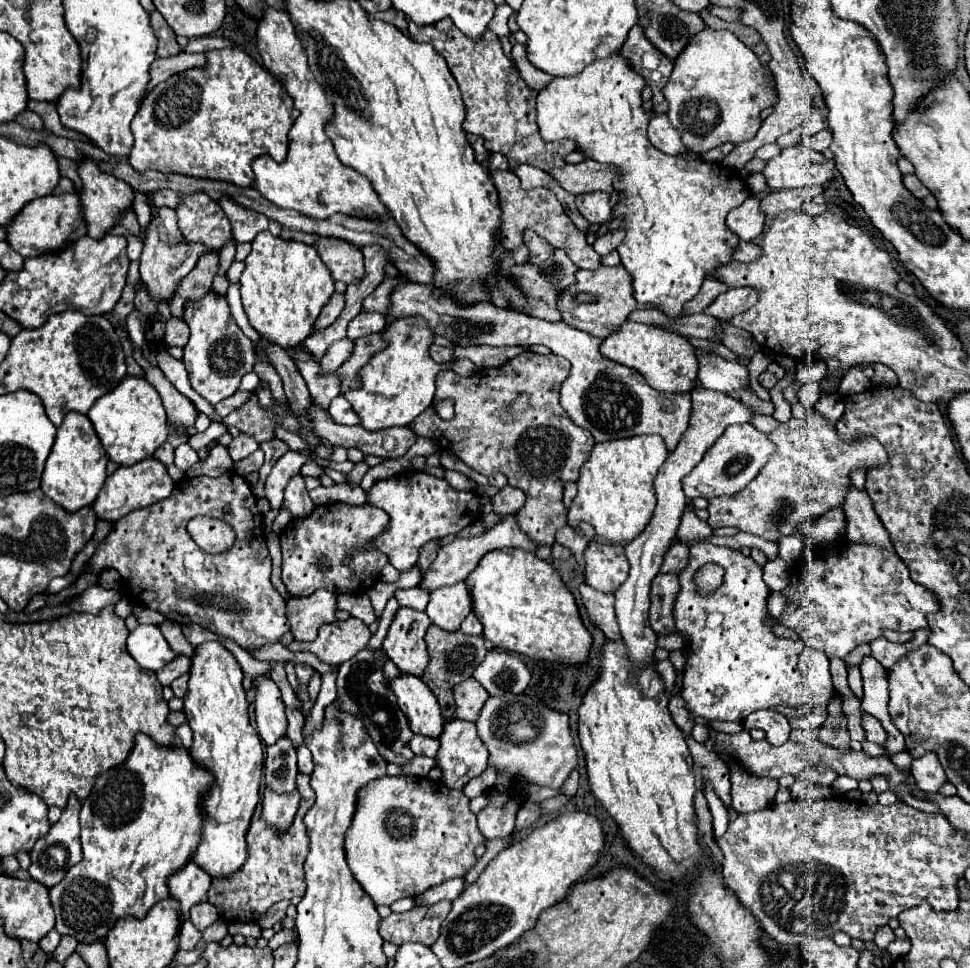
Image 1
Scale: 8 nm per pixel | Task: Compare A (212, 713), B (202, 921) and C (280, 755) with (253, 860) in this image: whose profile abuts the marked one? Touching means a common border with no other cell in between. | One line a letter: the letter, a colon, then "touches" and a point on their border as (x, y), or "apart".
A: touches (244, 861)
B: touches (214, 907)
C: touches (295, 780)

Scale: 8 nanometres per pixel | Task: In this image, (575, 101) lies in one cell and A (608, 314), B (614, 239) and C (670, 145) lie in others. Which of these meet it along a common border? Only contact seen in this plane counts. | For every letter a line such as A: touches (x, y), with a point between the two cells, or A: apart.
A: touches (633, 288)
B: touches (622, 237)
C: touches (656, 147)

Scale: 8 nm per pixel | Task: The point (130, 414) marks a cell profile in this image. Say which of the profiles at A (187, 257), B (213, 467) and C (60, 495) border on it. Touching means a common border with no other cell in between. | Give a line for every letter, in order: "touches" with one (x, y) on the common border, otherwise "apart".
A: apart
B: apart
C: touches (97, 437)

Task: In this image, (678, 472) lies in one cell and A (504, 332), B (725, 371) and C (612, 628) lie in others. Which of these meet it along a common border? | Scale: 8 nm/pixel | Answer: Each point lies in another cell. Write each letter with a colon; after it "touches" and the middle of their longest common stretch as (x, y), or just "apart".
A: touches (688, 424)
B: touches (714, 390)
C: touches (616, 617)

